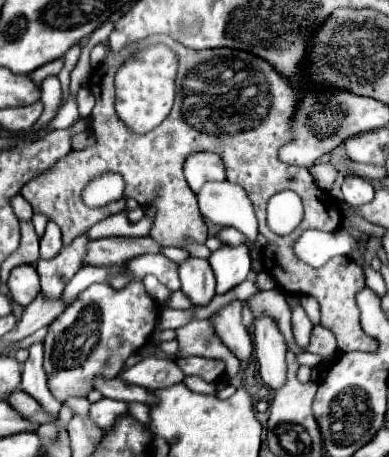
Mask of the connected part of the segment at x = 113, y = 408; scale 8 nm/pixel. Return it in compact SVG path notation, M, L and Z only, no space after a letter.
M102 398L100 402L96 402L96 404L90 406L90 418L92 418L102 430L110 430L120 416L128 416L128 404L126 404L126 402Z

